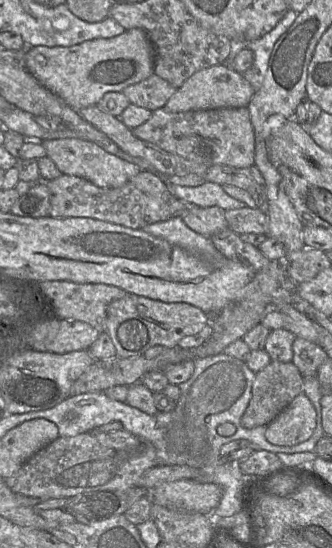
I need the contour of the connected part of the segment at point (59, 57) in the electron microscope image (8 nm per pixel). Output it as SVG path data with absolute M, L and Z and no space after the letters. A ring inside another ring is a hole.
M131 28L129 30L125 30L118 36L112 38L97 38L93 40L84 41L80 44L76 44L73 46L55 46L55 47L47 47L47 46L34 46L29 47L26 46L23 50L23 67L26 71L28 71L43 87L48 89L50 92L58 96L64 103L68 106L72 107L75 110L79 110L89 106L96 106L98 102L101 100L103 95L107 92L123 92L123 90L133 84L137 84L145 79L147 79L150 75L154 73L154 57L155 57L155 48L153 43L151 42L147 32L141 28Z

